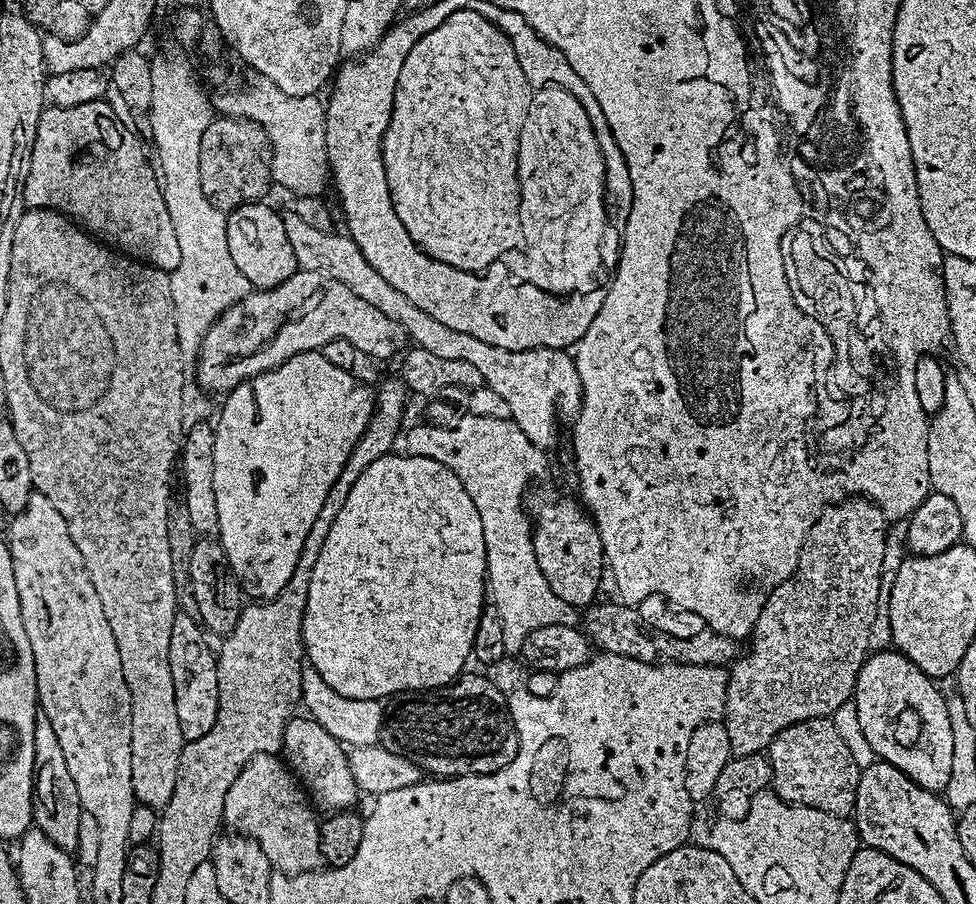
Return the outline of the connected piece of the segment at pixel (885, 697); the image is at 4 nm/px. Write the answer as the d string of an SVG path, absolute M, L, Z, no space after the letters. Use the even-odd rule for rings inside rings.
M873 651L864 661L858 674L854 705L856 704L855 723L860 729L863 743L868 743L885 764L893 764L902 770L916 784L940 794L947 789L954 770L954 723L953 713L948 713L948 704L942 693L936 689L937 681L928 676L903 653Z

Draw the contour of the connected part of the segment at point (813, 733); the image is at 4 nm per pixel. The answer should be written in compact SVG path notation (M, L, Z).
M823 716L803 720L782 730L772 739L766 752L772 762L771 787L782 800L805 804L807 808L827 812L833 818L848 818L856 810L862 764L852 753L853 745L832 722Z

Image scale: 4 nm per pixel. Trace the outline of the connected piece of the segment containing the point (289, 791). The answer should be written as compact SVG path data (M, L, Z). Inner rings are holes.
M272 754L256 756L248 761L248 765L234 778L234 786L226 794L224 803L223 823L228 824L233 833L249 836L250 839L266 854L270 864L277 873L299 874L301 872L316 872L321 867L320 855L320 824L312 813L313 805L306 799L306 792L298 783L297 777L290 771L289 765L283 759Z

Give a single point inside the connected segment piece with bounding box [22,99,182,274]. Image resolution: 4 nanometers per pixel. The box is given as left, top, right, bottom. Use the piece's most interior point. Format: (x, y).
(83, 162)

